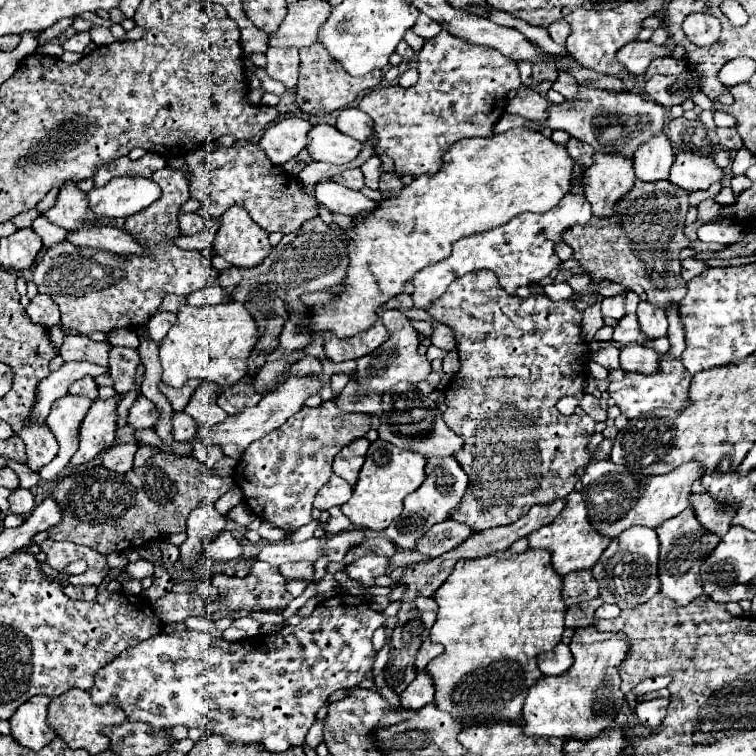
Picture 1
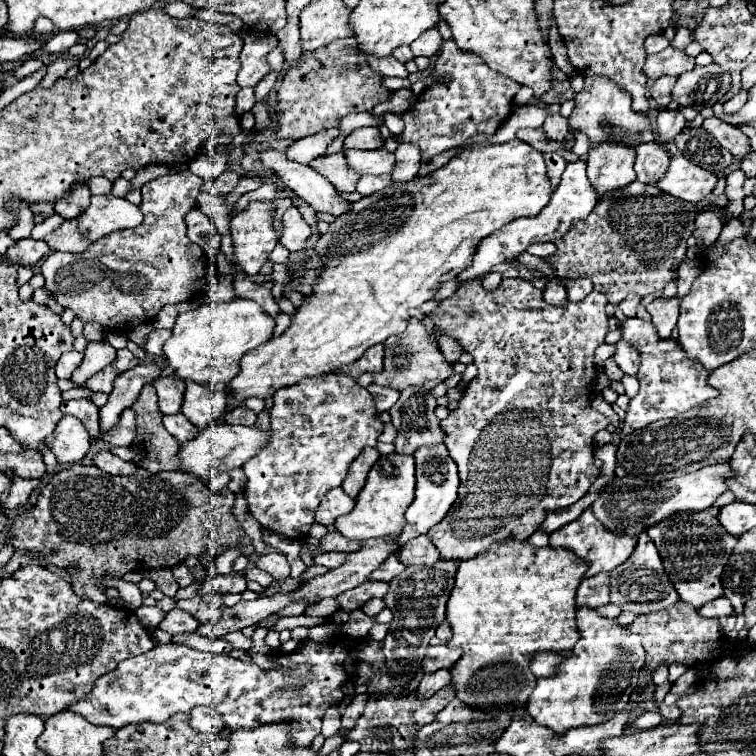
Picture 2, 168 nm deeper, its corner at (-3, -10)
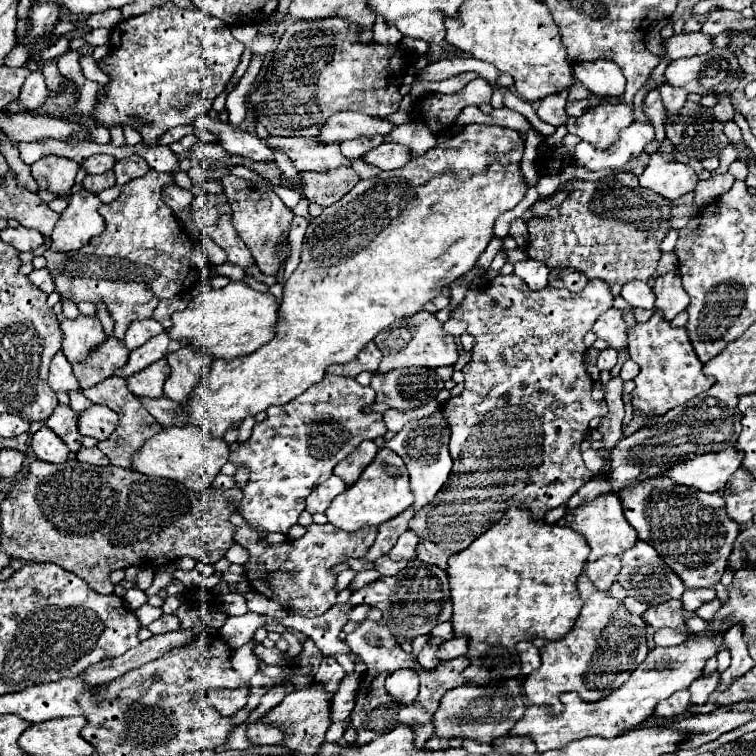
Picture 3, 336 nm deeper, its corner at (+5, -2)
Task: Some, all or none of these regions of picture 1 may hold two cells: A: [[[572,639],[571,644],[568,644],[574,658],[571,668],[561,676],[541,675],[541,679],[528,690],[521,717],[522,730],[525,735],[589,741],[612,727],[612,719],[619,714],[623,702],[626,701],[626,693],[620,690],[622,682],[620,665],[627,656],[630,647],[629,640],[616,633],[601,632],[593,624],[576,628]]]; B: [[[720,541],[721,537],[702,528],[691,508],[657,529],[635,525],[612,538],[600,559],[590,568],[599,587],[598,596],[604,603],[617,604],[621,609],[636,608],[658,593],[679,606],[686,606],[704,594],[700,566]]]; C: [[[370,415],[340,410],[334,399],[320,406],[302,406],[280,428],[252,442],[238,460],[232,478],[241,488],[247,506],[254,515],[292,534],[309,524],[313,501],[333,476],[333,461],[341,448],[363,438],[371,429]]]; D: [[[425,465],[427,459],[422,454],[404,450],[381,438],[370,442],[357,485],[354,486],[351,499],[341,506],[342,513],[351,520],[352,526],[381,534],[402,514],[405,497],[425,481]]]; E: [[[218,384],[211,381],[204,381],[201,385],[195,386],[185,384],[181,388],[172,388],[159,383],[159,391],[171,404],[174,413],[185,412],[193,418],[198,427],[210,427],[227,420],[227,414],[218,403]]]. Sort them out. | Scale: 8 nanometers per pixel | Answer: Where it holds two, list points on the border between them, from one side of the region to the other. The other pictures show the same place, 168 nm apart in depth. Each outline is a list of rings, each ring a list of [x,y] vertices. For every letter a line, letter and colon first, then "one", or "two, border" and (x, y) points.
A: one
B: two, border (655, 529), (654, 531), (659, 542), (657, 574), (660, 592)
C: one
D: one
E: two, border (198, 386), (192, 393), (184, 410)

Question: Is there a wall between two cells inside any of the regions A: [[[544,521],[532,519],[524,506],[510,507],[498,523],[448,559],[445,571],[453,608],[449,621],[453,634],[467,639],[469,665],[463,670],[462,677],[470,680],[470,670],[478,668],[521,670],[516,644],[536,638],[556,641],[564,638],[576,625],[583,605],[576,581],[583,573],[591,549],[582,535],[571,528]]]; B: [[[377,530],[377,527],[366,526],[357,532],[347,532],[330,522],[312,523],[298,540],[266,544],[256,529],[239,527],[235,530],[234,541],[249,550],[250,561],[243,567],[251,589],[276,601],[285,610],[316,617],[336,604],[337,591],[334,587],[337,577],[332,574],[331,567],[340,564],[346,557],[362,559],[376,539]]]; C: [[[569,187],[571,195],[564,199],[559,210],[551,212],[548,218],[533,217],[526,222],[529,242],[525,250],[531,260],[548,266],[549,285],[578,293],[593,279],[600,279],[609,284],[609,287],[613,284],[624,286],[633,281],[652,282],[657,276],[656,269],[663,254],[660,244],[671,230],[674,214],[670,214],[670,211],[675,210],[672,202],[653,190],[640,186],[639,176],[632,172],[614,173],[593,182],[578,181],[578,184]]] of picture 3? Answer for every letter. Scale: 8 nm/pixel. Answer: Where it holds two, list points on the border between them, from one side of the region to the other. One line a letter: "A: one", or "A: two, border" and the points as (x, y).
A: one
B: one
C: two, border (550, 270), (559, 267), (573, 267), (579, 269), (589, 279)

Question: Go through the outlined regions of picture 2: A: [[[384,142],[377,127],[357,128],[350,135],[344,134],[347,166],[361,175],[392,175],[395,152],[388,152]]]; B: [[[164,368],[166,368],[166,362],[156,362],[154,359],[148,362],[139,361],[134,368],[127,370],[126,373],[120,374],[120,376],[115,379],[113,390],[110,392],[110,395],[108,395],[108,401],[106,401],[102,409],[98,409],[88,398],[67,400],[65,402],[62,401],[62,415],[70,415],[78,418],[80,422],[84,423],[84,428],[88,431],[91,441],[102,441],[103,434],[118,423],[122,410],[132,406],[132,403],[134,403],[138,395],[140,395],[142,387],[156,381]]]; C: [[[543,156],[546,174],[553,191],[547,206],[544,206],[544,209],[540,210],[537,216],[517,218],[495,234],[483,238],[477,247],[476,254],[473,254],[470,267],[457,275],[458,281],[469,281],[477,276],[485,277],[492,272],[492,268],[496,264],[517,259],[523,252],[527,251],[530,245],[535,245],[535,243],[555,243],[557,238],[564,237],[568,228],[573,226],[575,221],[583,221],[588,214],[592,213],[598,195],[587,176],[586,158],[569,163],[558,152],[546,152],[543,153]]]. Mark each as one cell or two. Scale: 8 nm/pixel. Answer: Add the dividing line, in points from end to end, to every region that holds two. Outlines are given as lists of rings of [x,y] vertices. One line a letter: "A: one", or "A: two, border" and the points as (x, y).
A: two, border (383, 147), (368, 150), (353, 148), (345, 151)
B: two, border (99, 409), (100, 434), (97, 440)
C: two, border (569, 163), (560, 174), (554, 191)

